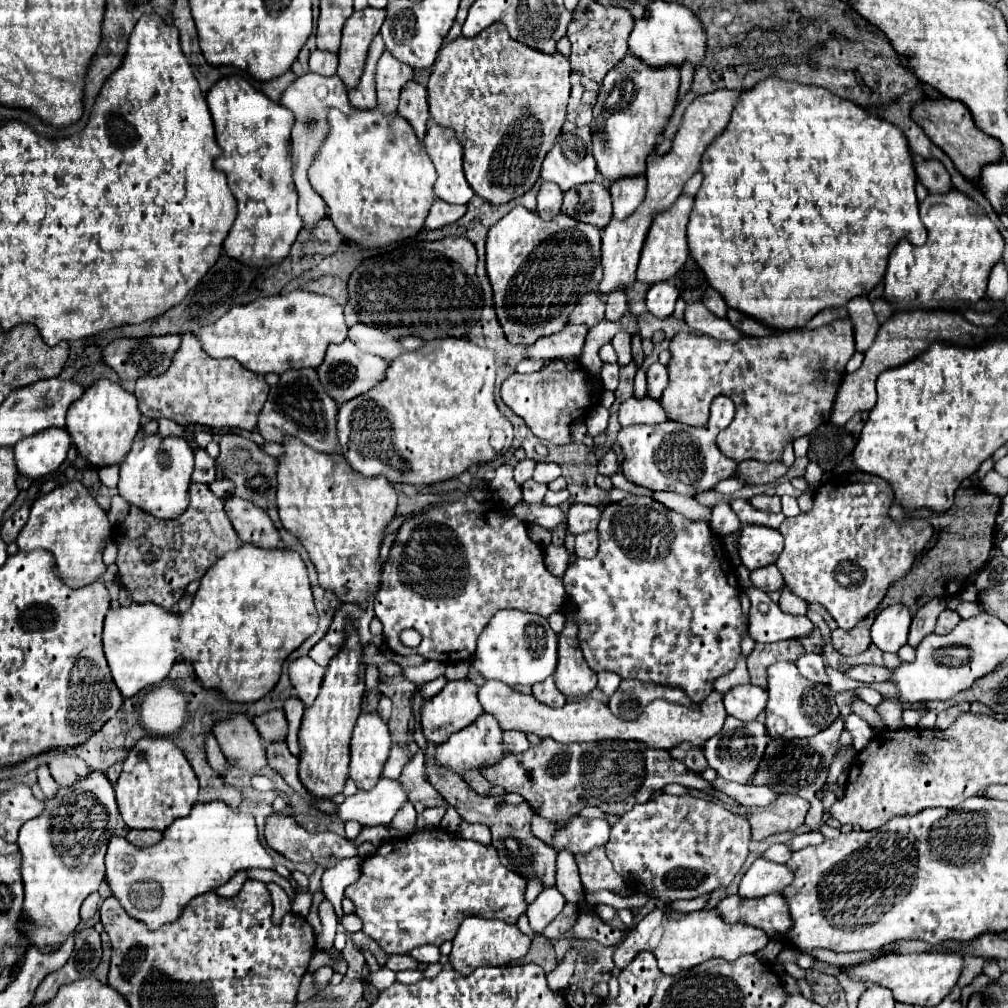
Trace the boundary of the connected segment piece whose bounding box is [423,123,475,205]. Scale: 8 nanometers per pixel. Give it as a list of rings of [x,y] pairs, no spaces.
[[[429,123],[423,145],[437,169],[437,181],[433,185],[437,199],[445,203],[467,205],[475,193],[465,181],[463,153],[453,131],[441,129],[439,125]]]

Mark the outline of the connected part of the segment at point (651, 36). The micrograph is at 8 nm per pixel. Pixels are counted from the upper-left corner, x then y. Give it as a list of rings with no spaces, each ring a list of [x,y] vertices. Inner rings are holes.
[[[665,1],[649,3],[645,15],[635,21],[635,27],[629,37],[631,55],[641,59],[645,65],[657,69],[665,65],[681,67],[683,63],[693,63],[693,69],[697,69],[699,63],[703,61],[705,47],[707,47],[707,33],[699,17],[679,3],[665,3]]]

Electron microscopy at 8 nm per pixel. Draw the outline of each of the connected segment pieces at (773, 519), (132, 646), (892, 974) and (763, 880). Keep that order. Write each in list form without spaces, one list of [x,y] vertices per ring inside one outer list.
[[[735,499],[735,501],[731,501],[731,507],[733,507],[733,511],[737,513],[737,517],[741,519],[741,523],[743,523],[743,525],[751,523],[751,525],[779,527],[779,525],[781,525],[781,521],[785,519],[785,515],[783,515],[783,513],[773,515],[773,513],[759,511],[759,509],[755,509],[749,501],[743,501],[743,499]]]
[[[131,603],[127,607],[107,611],[103,647],[105,647],[107,663],[111,667],[111,675],[121,695],[133,697],[141,689],[157,685],[167,677],[173,663],[179,659],[179,655],[183,655],[183,639],[179,639],[179,635],[171,635],[171,631],[183,631],[183,619],[195,619],[195,611],[167,613],[167,615],[163,613],[159,617],[159,627],[157,627],[157,605],[155,603],[143,603],[143,605]]]
[[[909,953],[909,955],[883,955],[881,959],[873,959],[871,963],[849,965],[843,971],[849,979],[861,983],[875,983],[887,987],[895,1001],[907,1005],[921,1005],[921,1007],[935,1007],[943,1001],[943,997],[955,987],[959,979],[959,971],[963,969],[963,959],[957,953]]]
[[[759,857],[751,869],[743,875],[739,885],[739,895],[745,899],[765,897],[775,891],[783,891],[793,881],[793,871],[787,865],[773,863],[765,857]]]

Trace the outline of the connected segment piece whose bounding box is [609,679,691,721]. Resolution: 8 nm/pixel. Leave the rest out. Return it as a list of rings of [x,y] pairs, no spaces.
[[[625,679],[625,681],[621,681],[619,689],[611,695],[609,709],[617,717],[621,717],[625,721],[633,721],[655,699],[669,699],[671,703],[691,705],[691,699],[677,687],[643,683],[643,681],[637,681],[637,679]]]

